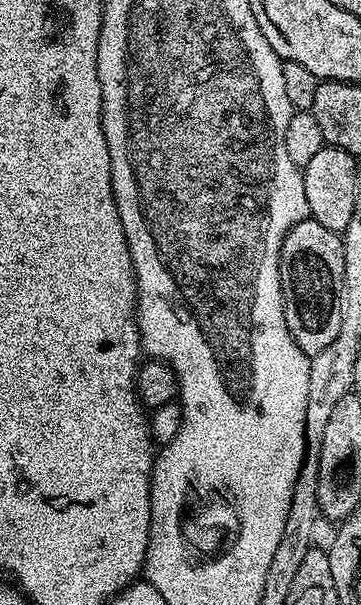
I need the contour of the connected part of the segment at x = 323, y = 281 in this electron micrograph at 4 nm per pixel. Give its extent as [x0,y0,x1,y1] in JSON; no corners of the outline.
[279,217,345,356]

